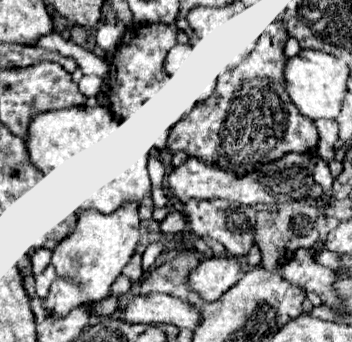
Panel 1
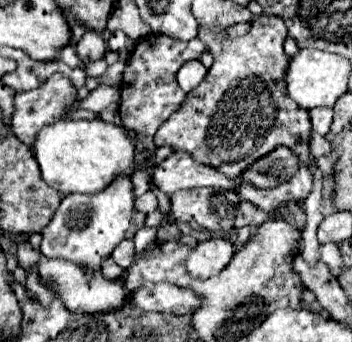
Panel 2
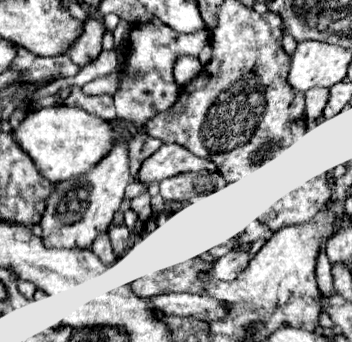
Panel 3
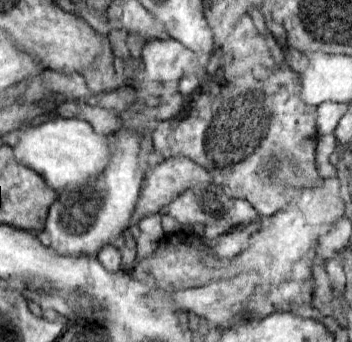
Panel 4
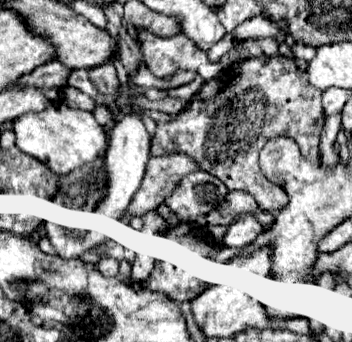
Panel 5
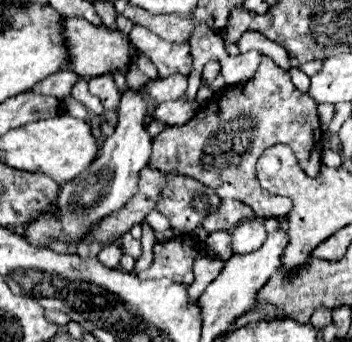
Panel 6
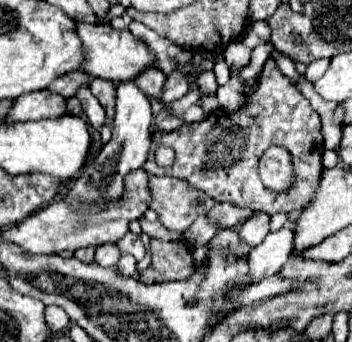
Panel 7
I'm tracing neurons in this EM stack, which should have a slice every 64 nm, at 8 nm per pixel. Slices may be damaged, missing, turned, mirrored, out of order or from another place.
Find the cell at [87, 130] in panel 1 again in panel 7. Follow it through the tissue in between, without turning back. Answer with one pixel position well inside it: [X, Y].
[60, 147]

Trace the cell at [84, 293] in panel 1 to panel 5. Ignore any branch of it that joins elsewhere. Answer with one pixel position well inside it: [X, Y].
[88, 202]

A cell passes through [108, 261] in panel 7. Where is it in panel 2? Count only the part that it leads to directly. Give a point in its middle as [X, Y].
[110, 269]

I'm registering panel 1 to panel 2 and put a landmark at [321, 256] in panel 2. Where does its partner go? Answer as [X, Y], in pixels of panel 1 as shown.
[331, 267]

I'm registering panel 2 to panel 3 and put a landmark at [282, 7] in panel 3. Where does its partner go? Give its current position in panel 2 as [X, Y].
[287, 16]

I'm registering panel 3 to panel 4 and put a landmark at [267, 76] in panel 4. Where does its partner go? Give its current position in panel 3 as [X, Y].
[262, 66]

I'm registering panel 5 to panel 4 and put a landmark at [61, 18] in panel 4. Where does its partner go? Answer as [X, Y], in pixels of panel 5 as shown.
[62, 13]

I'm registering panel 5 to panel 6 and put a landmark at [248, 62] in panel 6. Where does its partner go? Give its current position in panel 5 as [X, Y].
[252, 48]

